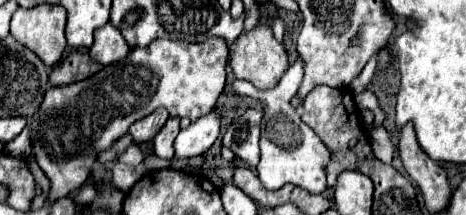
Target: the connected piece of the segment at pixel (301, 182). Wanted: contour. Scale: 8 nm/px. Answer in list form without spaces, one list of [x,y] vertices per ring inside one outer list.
[[[297,60],[279,80],[279,88],[271,92],[257,90],[250,82],[235,80],[233,90],[239,94],[253,96],[263,106],[263,120],[261,120],[261,160],[257,164],[257,174],[261,184],[267,190],[279,190],[285,184],[299,186],[311,194],[321,194],[325,186],[325,164],[329,162],[329,150],[321,144],[319,136],[301,120],[297,110],[291,106],[291,98],[297,92],[297,84],[301,82],[301,60]]]

